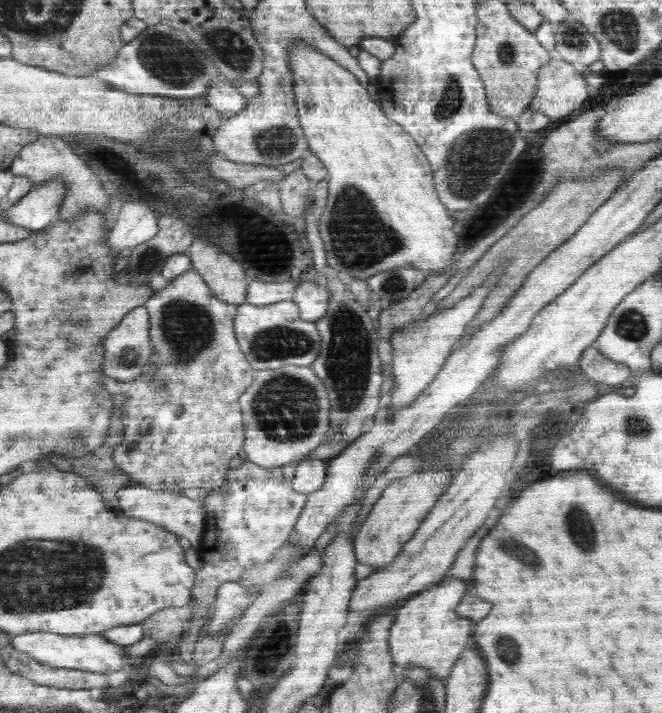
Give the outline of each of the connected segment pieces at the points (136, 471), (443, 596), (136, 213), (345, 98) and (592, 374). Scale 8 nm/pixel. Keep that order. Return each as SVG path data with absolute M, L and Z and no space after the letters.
M191 266L188 271L180 273L180 275L174 277L168 285L152 294L149 300L145 302L144 308L149 311L151 324L149 333L152 335L153 354L150 361L156 360L154 361L154 364L156 364L154 377L150 379L148 377L144 378L144 375L141 375L133 381L120 382L105 376L105 380L102 382L110 393L118 394L121 392L122 394L126 394L126 398L128 398L128 401L124 403L124 422L127 430L126 440L116 449L114 458L117 459L118 466L120 466L122 470L126 470L126 474L130 474L134 485L144 485L152 490L164 489L173 493L182 493L186 488L198 487L206 488L209 493L222 492L222 494L228 494L228 485L226 485L226 478L229 474L228 470L230 470L228 462L230 462L234 456L238 456L238 452L242 450L242 444L244 444L244 421L242 421L238 400L244 390L256 380L254 378L256 372L252 370L252 366L250 366L250 363L246 360L245 352L242 352L237 342L238 340L233 326L237 306L229 302L224 302L218 299L217 296L214 296L205 279Z
M449 578L438 586L430 587L410 596L397 606L396 620L389 630L389 646L394 659L397 677L400 672L410 667L424 667L433 678L446 681L454 664L461 658L473 628L473 620L458 614L457 607L462 605L470 594L471 580L466 578Z
M127 203L118 214L109 243L116 251L127 252L156 236L160 217L147 204Z
M294 43L294 48L290 49L289 66L292 68L294 78L294 94L296 96L296 106L300 112L300 124L304 131L304 136L309 142L309 152L314 153L324 164L327 170L328 195L327 204L319 219L320 237L324 239L326 248L326 258L328 259L329 268L335 272L346 274L348 279L360 278L367 279L376 275L376 273L386 272L386 270L396 269L398 267L416 267L422 271L430 273L440 273L450 269L450 265L454 265L454 250L456 250L456 234L452 232L452 220L448 218L446 206L442 206L438 202L436 196L436 188L434 188L434 178L432 178L432 168L428 164L428 160L420 147L414 143L412 136L402 129L396 122L393 122L378 104L374 102L373 91L361 86L360 80L348 71L341 63L335 62L328 55L322 53L318 49L314 49L314 45L304 43Z
M591 346L583 355L578 362L580 370L592 382L597 381L616 386L616 384L622 384L624 380L628 380L630 367L606 358L595 346Z

